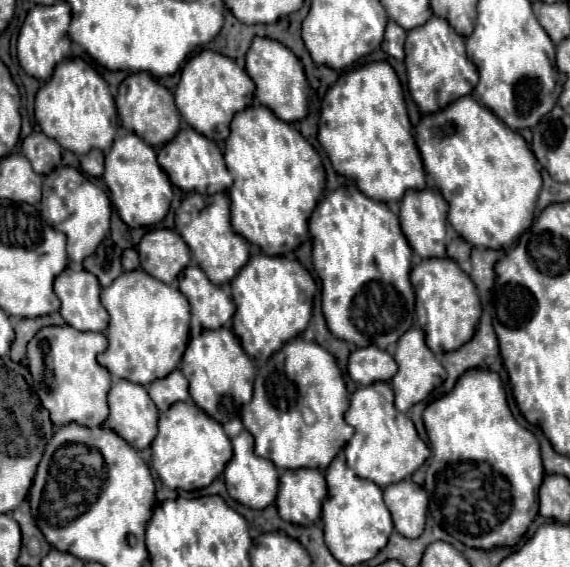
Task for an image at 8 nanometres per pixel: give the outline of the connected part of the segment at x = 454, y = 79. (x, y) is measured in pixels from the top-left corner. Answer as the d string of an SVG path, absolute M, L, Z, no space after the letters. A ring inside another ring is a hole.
M432 16L426 24L410 30L404 50L408 90L422 114L442 110L454 102L454 98L470 94L478 84L478 68L466 54L464 38L456 34L444 18Z

